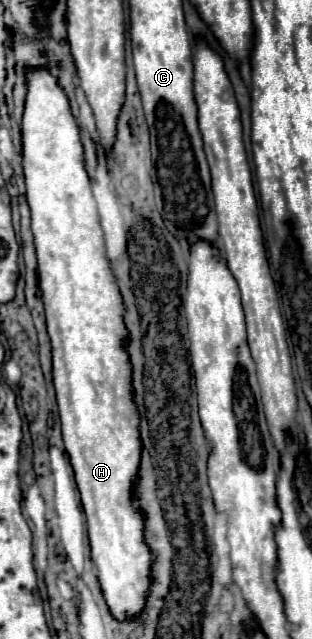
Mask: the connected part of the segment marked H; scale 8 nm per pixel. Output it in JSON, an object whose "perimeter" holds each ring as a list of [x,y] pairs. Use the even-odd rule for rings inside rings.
{"perimeter":[[[42,67],[28,71],[28,95],[26,95],[26,109],[24,109],[24,121],[22,121],[22,145],[24,145],[24,175],[26,175],[26,197],[28,197],[28,205],[32,211],[32,233],[34,233],[34,243],[36,243],[36,255],[38,255],[38,283],[40,283],[40,291],[42,291],[42,301],[44,301],[44,309],[46,309],[46,325],[48,325],[48,335],[52,341],[52,361],[54,361],[54,387],[56,387],[56,399],[58,399],[58,409],[60,409],[60,419],[62,423],[62,437],[64,437],[64,447],[66,453],[70,457],[74,475],[76,475],[76,483],[78,483],[78,491],[82,497],[82,507],[84,507],[84,515],[86,515],[86,523],[88,523],[88,535],[90,535],[90,547],[92,547],[92,561],[96,565],[98,571],[98,581],[102,585],[102,593],[104,599],[110,607],[110,613],[124,621],[130,619],[130,615],[134,615],[134,611],[142,611],[142,595],[146,595],[146,587],[150,585],[150,563],[152,563],[152,555],[150,549],[146,547],[146,543],[142,543],[142,515],[138,515],[138,507],[134,507],[134,503],[130,503],[130,483],[134,483],[134,471],[138,471],[138,459],[140,459],[140,435],[138,435],[138,413],[132,401],[132,371],[128,365],[128,355],[126,351],[122,351],[122,339],[126,337],[126,331],[122,331],[122,315],[124,315],[124,307],[122,307],[122,297],[118,291],[118,283],[110,271],[108,259],[106,259],[106,249],[104,249],[104,231],[100,225],[100,217],[98,217],[98,209],[96,209],[96,201],[92,195],[92,185],[88,179],[88,173],[84,169],[84,159],[82,159],[82,141],[80,141],[80,131],[78,125],[74,123],[74,117],[70,113],[70,105],[66,99],[66,93],[62,91],[62,87],[58,87],[58,81]]]}

